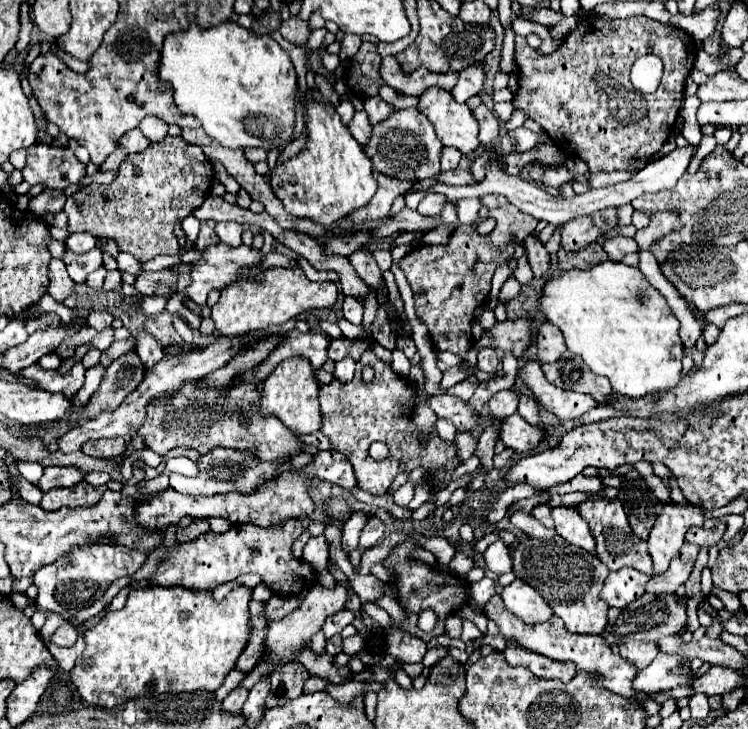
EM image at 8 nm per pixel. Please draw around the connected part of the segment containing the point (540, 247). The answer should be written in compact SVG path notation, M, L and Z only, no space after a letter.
M532 232L526 240L524 240L524 254L528 256L528 262L532 266L532 272L536 278L542 278L546 274L546 270L550 268L550 256L544 248L544 244L538 240L538 234Z

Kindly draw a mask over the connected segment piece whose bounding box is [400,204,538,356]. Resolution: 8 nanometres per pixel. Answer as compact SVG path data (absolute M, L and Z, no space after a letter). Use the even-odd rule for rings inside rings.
M506 204L502 208L482 208L482 218L496 218L496 228L490 236L482 238L474 232L474 226L460 226L452 232L448 244L440 246L416 246L402 260L408 284L416 296L416 316L430 330L430 338L436 350L448 350L458 356L466 356L474 348L470 334L470 322L474 318L474 308L488 298L490 280L496 268L510 260L514 248L536 228L538 220L520 212L516 206ZM444 334L448 338L444 338Z

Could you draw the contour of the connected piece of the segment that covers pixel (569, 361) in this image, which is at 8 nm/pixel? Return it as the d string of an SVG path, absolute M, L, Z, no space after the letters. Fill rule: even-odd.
M566 350L560 360L552 364L542 364L544 376L548 382L552 382L558 388L574 390L592 396L598 404L604 404L604 400L610 400L612 388L610 380L604 376L596 376L580 356Z

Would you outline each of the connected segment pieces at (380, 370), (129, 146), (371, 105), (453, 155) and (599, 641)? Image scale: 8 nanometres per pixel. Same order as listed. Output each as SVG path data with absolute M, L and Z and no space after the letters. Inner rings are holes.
M366 350L362 354L362 360L358 362L356 374L350 382L340 382L332 380L330 384L320 384L320 408L322 408L322 432L332 440L332 448L342 452L354 466L354 474L358 478L358 486L370 494L386 494L388 486L396 478L400 464L404 470L414 470L418 466L428 468L430 474L434 474L440 466L446 468L446 478L444 482L438 484L433 482L440 490L450 483L450 472L458 464L456 460L456 446L452 442L444 442L436 434L430 438L428 446L420 446L416 440L416 428L410 420L400 418L400 402L408 402L412 396L410 382L400 378L390 366L382 364L382 360L376 358L374 352ZM364 366L374 366L376 376L370 384L362 382L362 368ZM346 406L346 414L344 414ZM372 442L384 442L390 448L390 456L382 462L374 462L368 456L368 446Z
M134 128L134 130L126 132L126 134L120 138L118 148L126 148L128 152L142 152L142 150L146 150L148 144L150 144L150 142L142 136L142 132L140 132L138 128Z
M370 96L370 98L364 98L364 112L368 114L370 124L378 124L386 120L394 112L394 108L390 108L380 96Z
M444 148L442 154L440 154L440 166L442 166L442 172L448 172L452 168L458 166L462 154L456 152L456 148Z
M492 596L486 604L484 604L484 612L482 612L488 620L494 620L496 626L500 628L500 634L504 636L506 642L514 642L520 648L546 656L550 660L560 660L560 662L572 662L576 664L576 668L580 672L596 672L596 680L600 680L600 684L604 684L608 690L612 690L614 694L620 694L624 698L640 698L646 700L646 694L638 694L632 690L632 678L636 676L634 666L620 658L618 654L612 654L612 650L608 648L608 644L604 642L602 636L588 636L588 634L572 634L564 628L564 622L558 616L552 616L548 622L536 624L536 626L526 626L520 624L520 620L516 616L512 616L510 612L504 610L504 604L500 600L500 596Z

